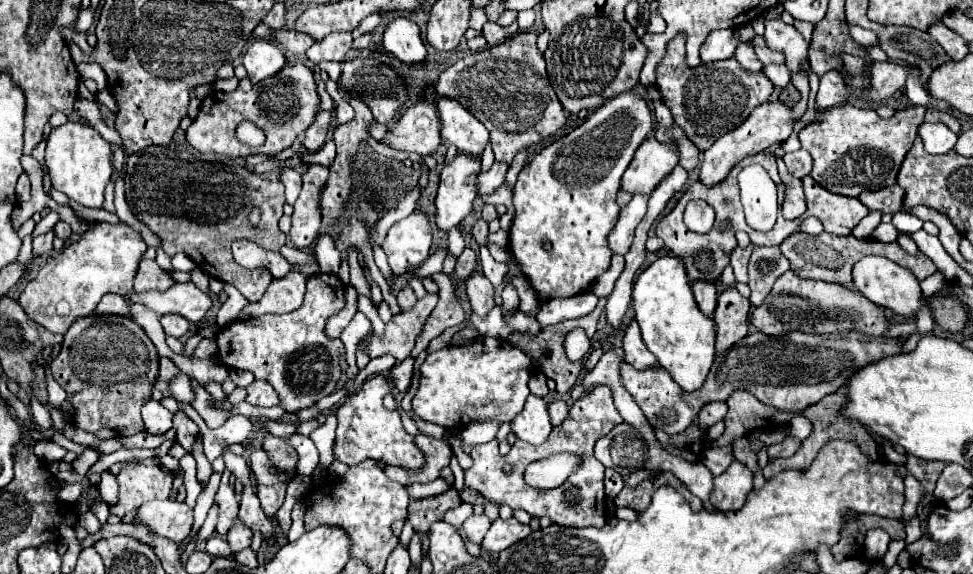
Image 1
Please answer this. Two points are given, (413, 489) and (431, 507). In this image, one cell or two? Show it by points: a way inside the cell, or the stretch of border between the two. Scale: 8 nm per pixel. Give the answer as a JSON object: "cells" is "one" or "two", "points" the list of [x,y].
{"cells":"two","points":[[409,501],[418,501],[426,498],[431,498],[437,496],[438,494],[443,494],[444,492],[450,491],[452,488]]}

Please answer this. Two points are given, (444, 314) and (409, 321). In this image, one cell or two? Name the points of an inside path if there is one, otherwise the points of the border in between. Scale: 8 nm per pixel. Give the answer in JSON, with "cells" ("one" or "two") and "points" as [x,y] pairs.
{"cells":"two","points":[[410,356],[414,346],[417,344],[418,338],[422,335],[427,321],[433,315],[434,308],[437,308],[439,302],[438,294]]}

